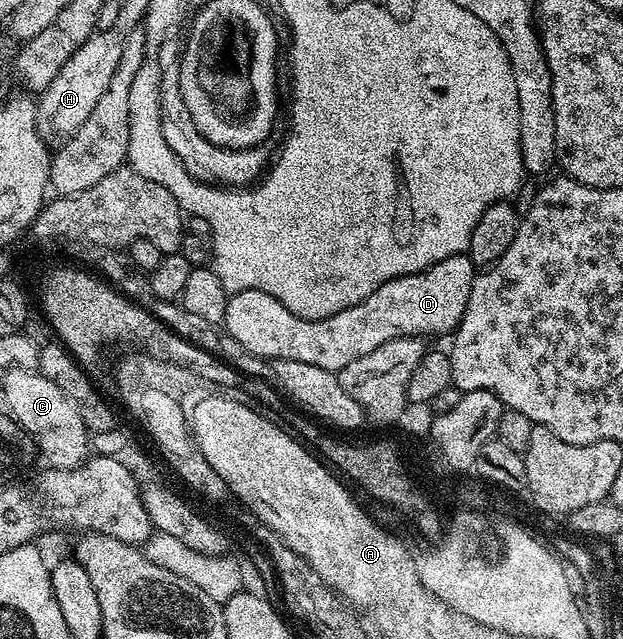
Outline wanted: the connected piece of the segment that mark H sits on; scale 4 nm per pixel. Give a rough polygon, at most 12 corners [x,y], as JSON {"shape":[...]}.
{"shape":[[94,34],[40,91],[36,130],[57,146],[110,86],[127,39]]}

